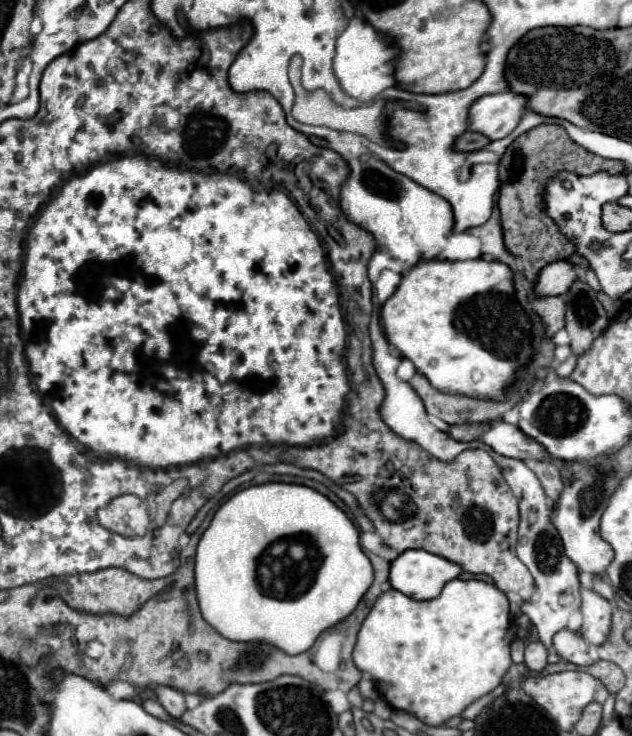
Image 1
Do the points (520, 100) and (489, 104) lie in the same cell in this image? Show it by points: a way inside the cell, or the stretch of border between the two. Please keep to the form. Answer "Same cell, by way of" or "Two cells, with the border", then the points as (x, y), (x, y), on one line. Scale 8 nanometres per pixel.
Same cell, by way of (500, 100)

